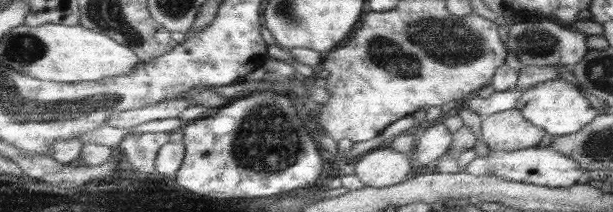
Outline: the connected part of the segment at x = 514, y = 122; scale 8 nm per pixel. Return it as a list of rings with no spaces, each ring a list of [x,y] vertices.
[[[507,109],[482,120],[482,140],[495,152],[532,148],[546,135],[543,129],[532,125],[517,109]]]

